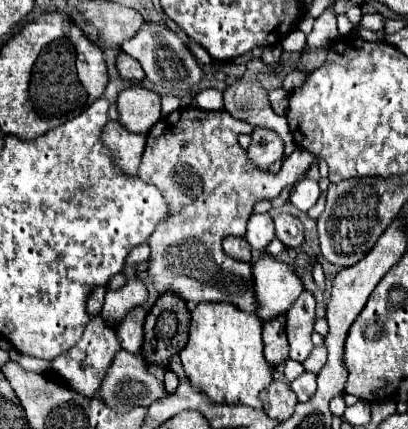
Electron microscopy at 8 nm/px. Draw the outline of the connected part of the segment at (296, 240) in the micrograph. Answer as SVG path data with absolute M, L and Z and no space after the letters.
M278 214L274 218L276 238L282 240L288 248L298 248L304 242L304 228L300 220L292 214Z

